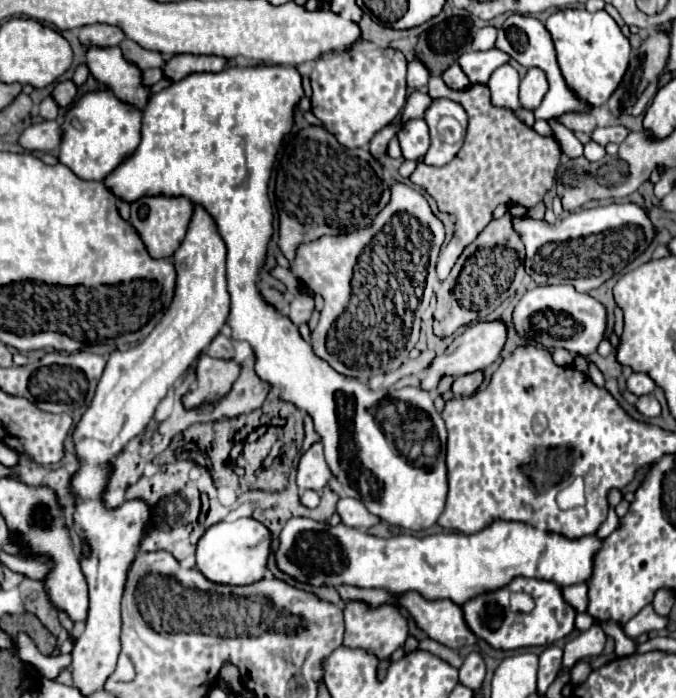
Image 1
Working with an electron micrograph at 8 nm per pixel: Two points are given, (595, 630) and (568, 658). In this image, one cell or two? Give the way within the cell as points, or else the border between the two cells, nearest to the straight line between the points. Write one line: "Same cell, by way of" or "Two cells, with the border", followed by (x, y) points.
Same cell, by way of (582, 644)

